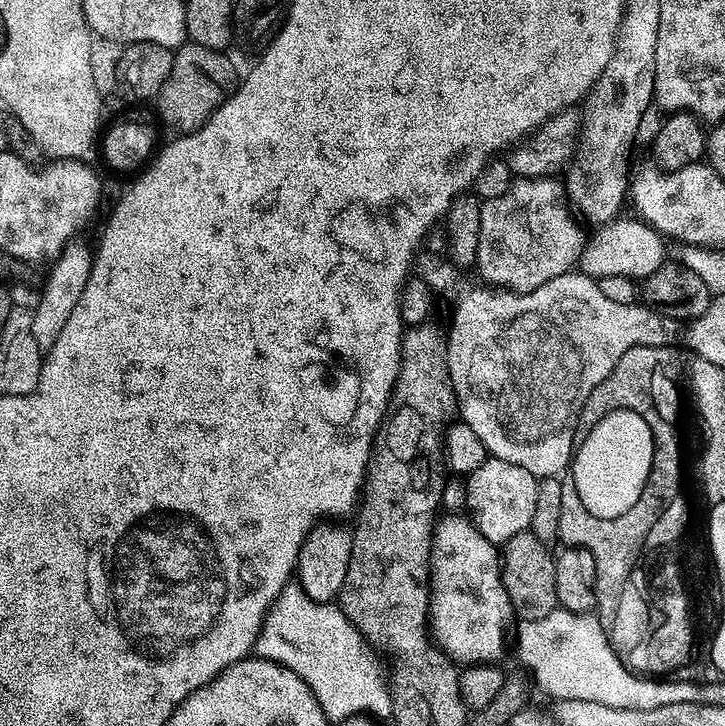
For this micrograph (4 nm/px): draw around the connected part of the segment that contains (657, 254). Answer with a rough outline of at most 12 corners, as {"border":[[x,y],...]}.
{"border":[[638,218],[601,225],[579,269],[648,279],[667,263],[667,243]]}

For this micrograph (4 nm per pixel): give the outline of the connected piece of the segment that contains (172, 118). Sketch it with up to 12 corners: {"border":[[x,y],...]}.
{"border":[[175,49],[154,105],[177,133],[192,132],[232,95],[228,54]]}

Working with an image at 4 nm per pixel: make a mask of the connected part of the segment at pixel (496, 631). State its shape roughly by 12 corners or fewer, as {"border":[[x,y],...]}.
{"border":[[434,529],[430,628],[461,665],[496,662],[514,613],[497,545]]}

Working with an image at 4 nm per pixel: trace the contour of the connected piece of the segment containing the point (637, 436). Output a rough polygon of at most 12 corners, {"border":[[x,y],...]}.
{"border":[[617,413],[574,454],[566,479],[604,524],[635,498],[651,452],[648,429]]}

